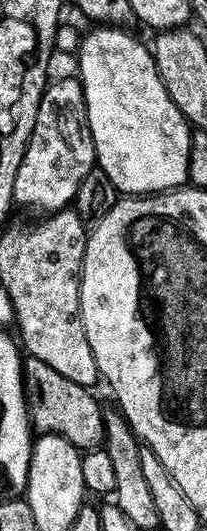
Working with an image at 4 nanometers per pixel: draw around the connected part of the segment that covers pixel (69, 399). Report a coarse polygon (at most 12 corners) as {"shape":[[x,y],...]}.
{"shape":[[22,363],[26,412],[39,434],[79,451],[106,439],[91,390],[48,363]]}

